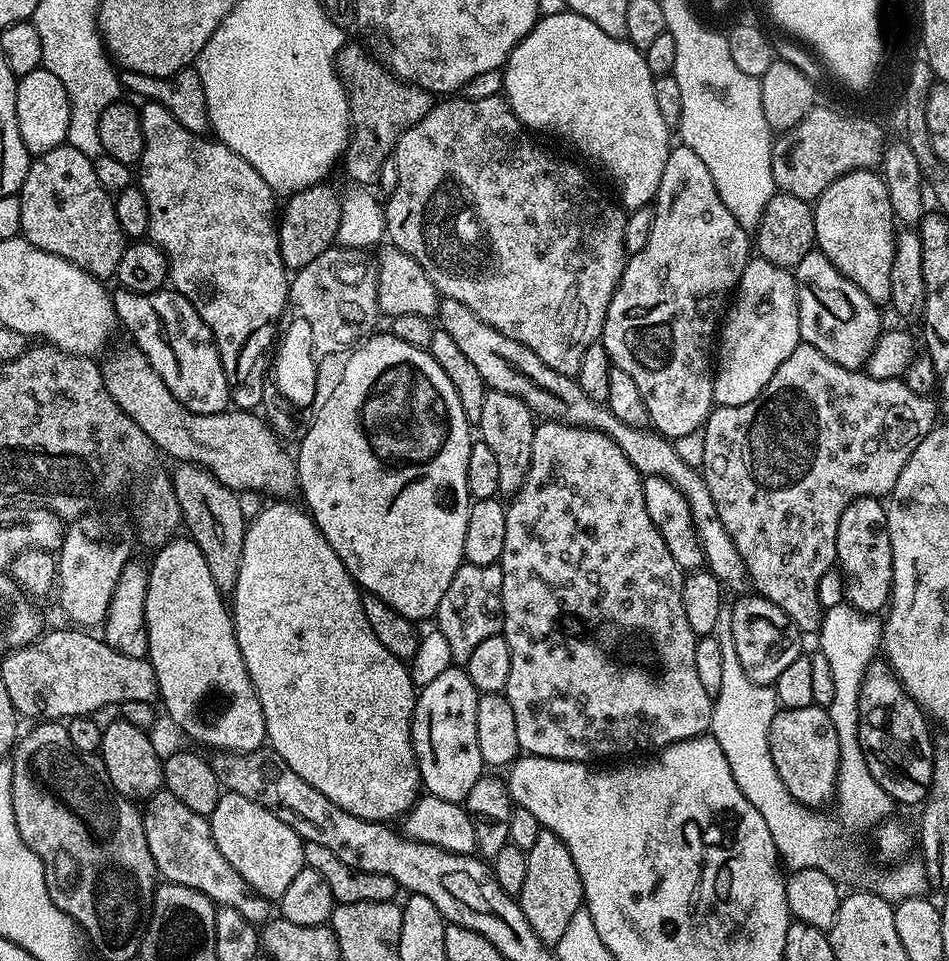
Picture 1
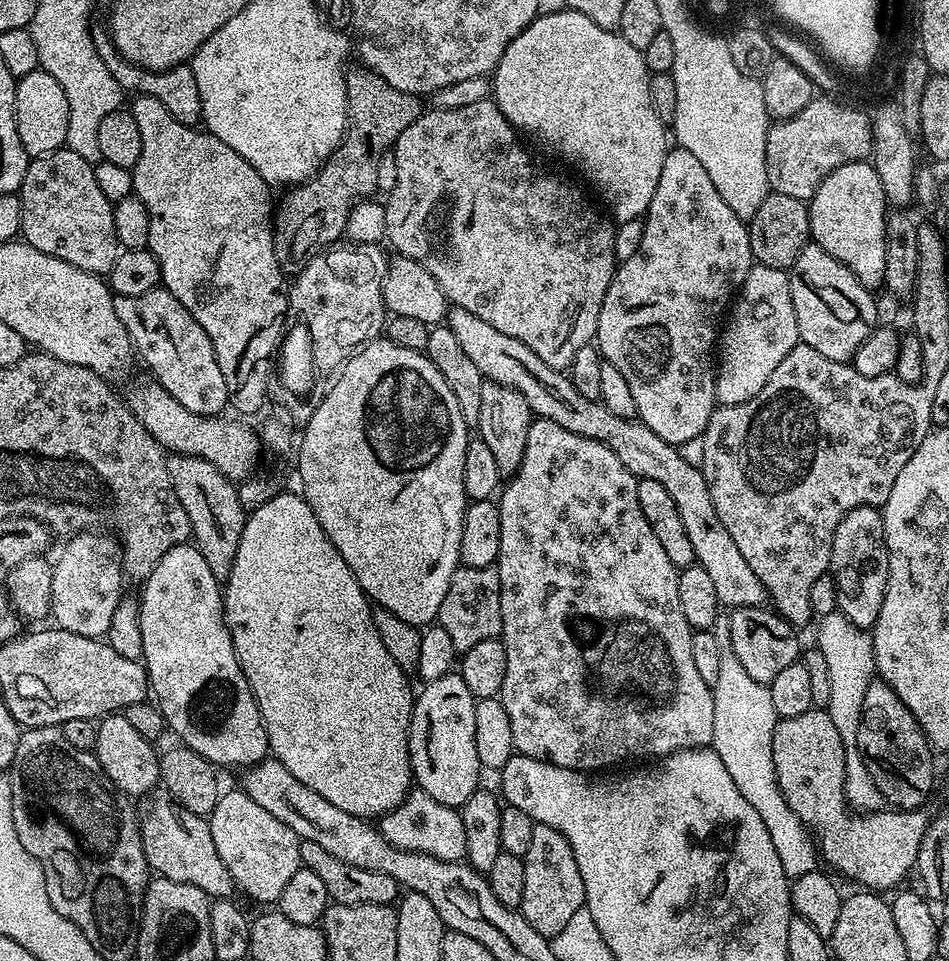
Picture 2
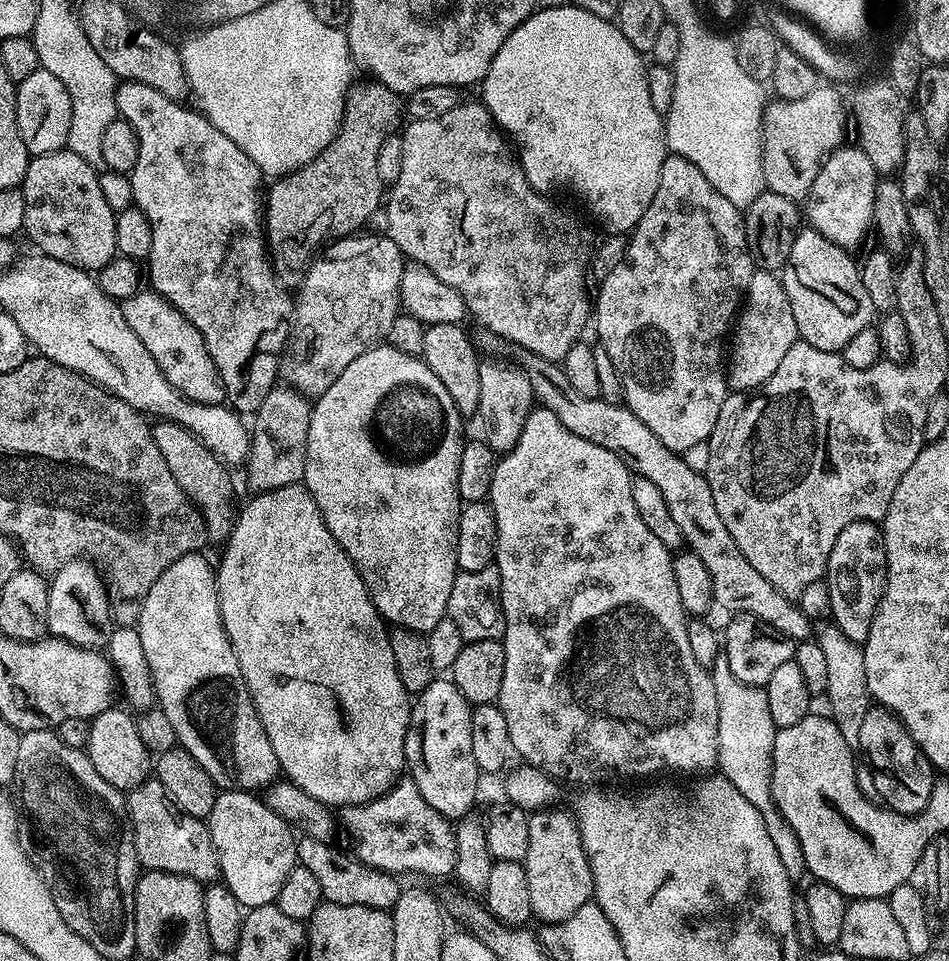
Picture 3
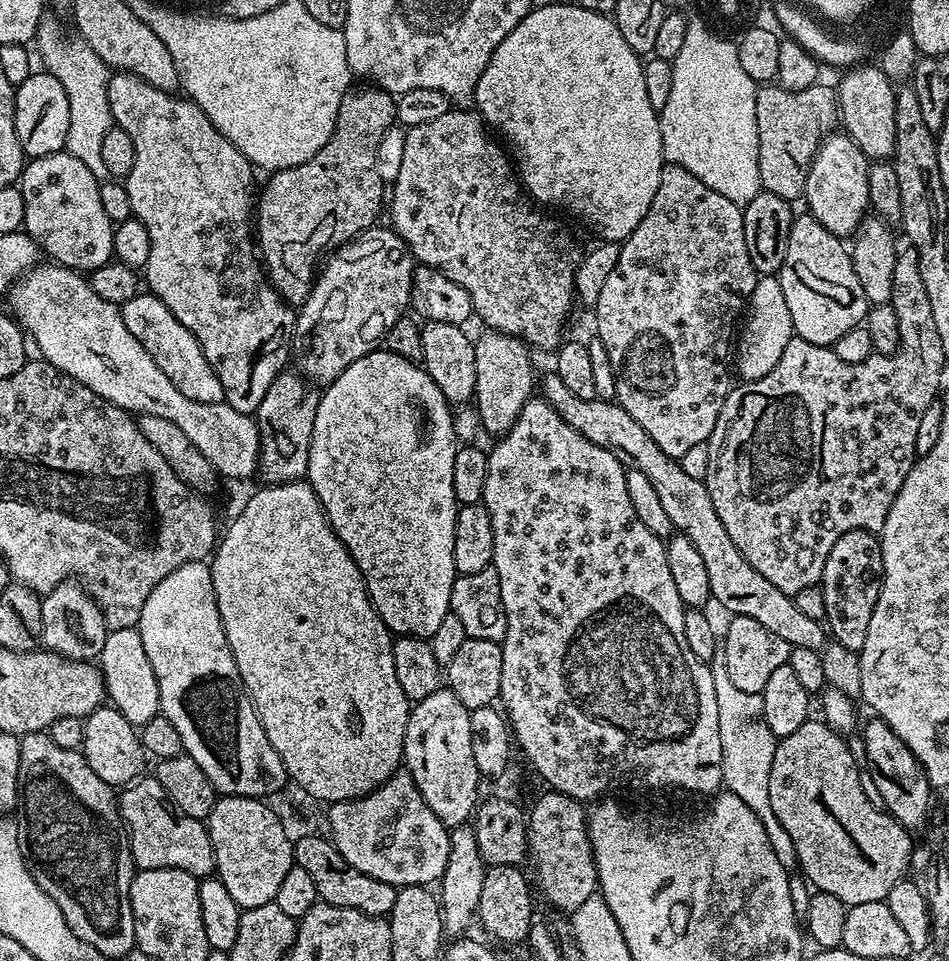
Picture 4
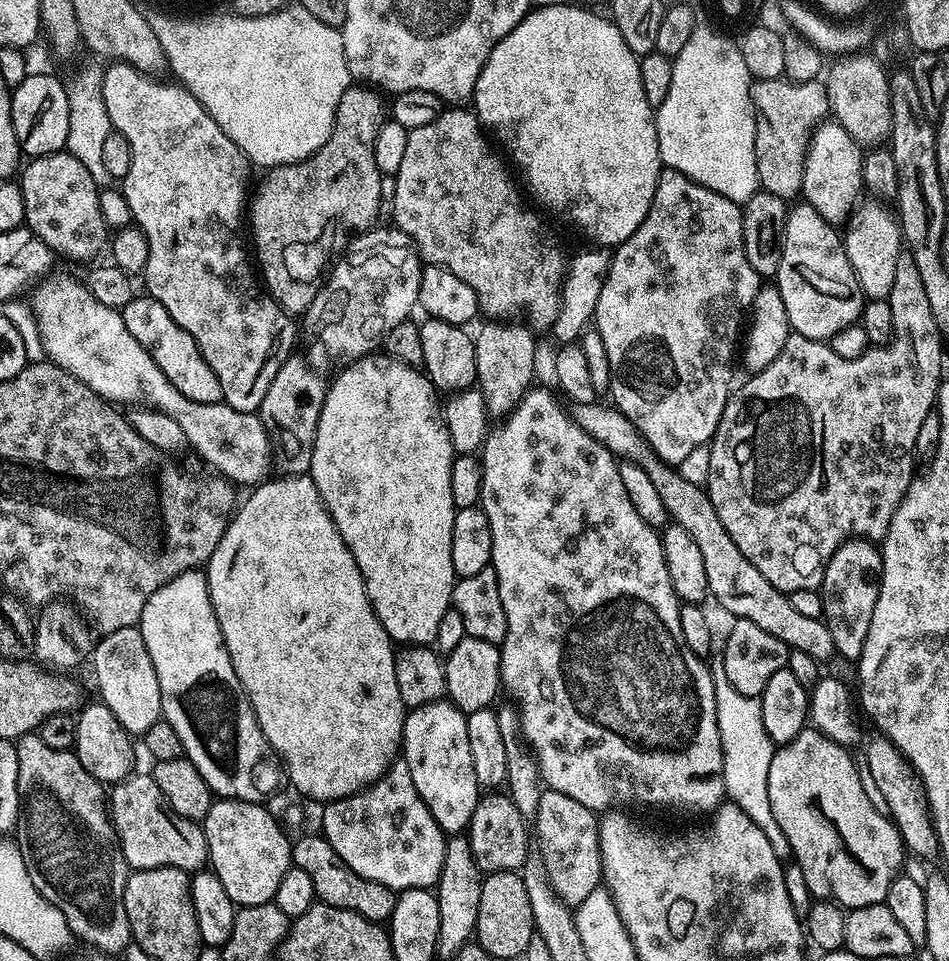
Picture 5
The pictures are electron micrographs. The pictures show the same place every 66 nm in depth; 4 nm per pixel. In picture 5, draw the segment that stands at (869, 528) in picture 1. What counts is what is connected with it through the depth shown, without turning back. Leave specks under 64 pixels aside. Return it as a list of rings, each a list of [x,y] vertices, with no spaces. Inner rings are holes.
[[[853,538],[842,544],[832,555],[824,571],[824,581],[818,589],[824,607],[823,622],[830,630],[830,638],[834,638],[837,653],[852,662],[859,661],[862,646],[866,646],[866,634],[870,634],[870,618],[874,618],[874,605],[880,593],[880,575],[884,569],[884,558],[881,549],[868,540]]]

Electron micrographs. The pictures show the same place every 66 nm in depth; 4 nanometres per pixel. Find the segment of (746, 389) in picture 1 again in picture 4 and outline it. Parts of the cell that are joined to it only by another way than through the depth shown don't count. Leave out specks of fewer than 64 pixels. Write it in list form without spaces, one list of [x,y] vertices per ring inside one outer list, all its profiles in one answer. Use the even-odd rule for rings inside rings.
[[[760,276],[746,305],[746,315],[734,344],[734,372],[747,382],[766,378],[774,366],[782,358],[782,350],[794,338],[790,309],[786,306],[786,294],[782,294],[782,286],[776,276]]]

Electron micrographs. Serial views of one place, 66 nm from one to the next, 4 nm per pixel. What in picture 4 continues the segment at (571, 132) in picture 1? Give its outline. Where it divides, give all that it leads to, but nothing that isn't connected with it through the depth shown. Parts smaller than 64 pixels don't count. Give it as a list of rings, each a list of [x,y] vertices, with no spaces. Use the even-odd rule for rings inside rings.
[[[566,2],[562,6],[533,7],[528,16],[522,18],[522,22],[518,22],[518,26],[510,30],[510,34],[506,34],[498,50],[494,50],[486,70],[482,70],[476,83],[475,111],[484,117],[485,125],[493,129],[500,128],[501,134],[512,143],[511,151],[514,153],[518,179],[526,189],[527,195],[540,206],[561,204],[562,207],[569,208],[574,215],[581,216],[590,227],[596,228],[601,241],[623,242],[638,226],[638,222],[646,218],[646,210],[650,210],[650,202],[654,202],[654,194],[658,191],[658,178],[666,163],[660,133],[660,117],[654,110],[654,106],[650,106],[650,98],[646,95],[646,81],[642,79],[643,69],[641,57],[637,56],[634,50],[630,50],[626,38],[618,34],[618,26],[611,15],[581,8],[576,2]]]

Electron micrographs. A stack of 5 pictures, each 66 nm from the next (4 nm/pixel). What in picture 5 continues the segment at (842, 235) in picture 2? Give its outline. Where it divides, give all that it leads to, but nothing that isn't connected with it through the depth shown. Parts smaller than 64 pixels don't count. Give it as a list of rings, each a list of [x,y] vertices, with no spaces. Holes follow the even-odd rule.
[[[820,122],[812,131],[802,170],[803,199],[830,223],[839,225],[851,215],[854,203],[865,187],[861,145],[840,124]]]

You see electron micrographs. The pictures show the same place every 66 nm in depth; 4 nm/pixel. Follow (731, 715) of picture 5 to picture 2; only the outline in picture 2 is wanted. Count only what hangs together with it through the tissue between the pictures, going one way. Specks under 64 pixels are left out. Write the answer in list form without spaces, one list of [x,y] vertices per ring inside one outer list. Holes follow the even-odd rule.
[[[722,610],[710,629],[718,642],[719,669],[718,682],[712,684],[714,698],[714,734],[711,747],[722,758],[722,766],[730,778],[734,778],[734,786],[742,793],[742,798],[754,806],[761,816],[766,831],[774,842],[774,850],[778,850],[778,858],[782,858],[782,870],[789,878],[802,874],[810,874],[818,868],[818,848],[809,829],[800,821],[798,814],[790,810],[786,798],[776,781],[776,771],[772,761],[772,730],[774,713],[770,702],[770,690],[767,686],[754,682],[742,662],[738,662],[738,654],[734,654],[734,646],[730,642],[730,615]]]

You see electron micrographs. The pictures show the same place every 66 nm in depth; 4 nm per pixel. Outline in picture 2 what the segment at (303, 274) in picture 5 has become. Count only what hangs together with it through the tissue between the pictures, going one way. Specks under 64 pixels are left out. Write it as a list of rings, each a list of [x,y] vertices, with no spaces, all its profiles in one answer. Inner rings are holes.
[[[349,67],[344,85],[348,95],[348,127],[344,130],[344,139],[311,180],[295,185],[281,204],[279,201],[274,216],[276,257],[285,265],[295,260],[303,261],[309,255],[308,248],[316,243],[328,246],[345,235],[348,213],[357,202],[377,191],[378,166],[382,156],[390,152],[398,134],[422,115],[421,97],[396,90],[371,68]]]

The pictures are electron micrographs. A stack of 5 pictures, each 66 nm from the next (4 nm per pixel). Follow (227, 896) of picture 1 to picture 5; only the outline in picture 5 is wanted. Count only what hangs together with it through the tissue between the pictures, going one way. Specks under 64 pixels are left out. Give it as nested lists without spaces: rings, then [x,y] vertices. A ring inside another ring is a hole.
[[[133,774],[127,776],[125,780],[120,780],[117,784],[111,785],[110,788],[110,819],[112,822],[112,829],[116,832],[116,843],[120,845],[120,852],[124,855],[125,862],[128,863],[129,869],[135,870],[138,868],[177,868],[183,872],[189,874],[203,869],[205,865],[208,864],[208,847],[206,846],[206,838],[204,837],[203,827],[197,821],[187,820],[182,818],[179,814],[169,804],[164,800],[164,795],[162,790],[158,790],[158,782],[154,782],[151,775],[144,774],[144,776],[139,776],[139,774]]]

